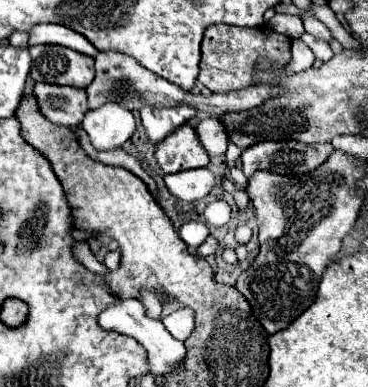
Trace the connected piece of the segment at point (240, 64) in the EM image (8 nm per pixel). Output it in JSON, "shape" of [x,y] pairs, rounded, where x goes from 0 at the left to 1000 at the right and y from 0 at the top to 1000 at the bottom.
{"shape":[[[571,65],[554,80],[546,111],[543,199],[538,209],[579,240],[620,240],[685,220],[685,194],[696,189],[690,163],[701,147],[734,147],[750,158],[739,178],[761,178],[788,158],[788,101],[739,80],[734,70],[625,70],[625,65]]]}

